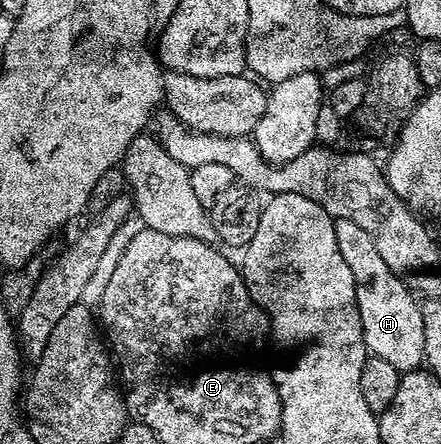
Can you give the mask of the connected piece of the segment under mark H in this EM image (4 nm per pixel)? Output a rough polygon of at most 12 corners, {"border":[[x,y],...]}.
{"border":[[335,221],[363,345],[402,375],[424,364],[419,305],[357,223]]}

